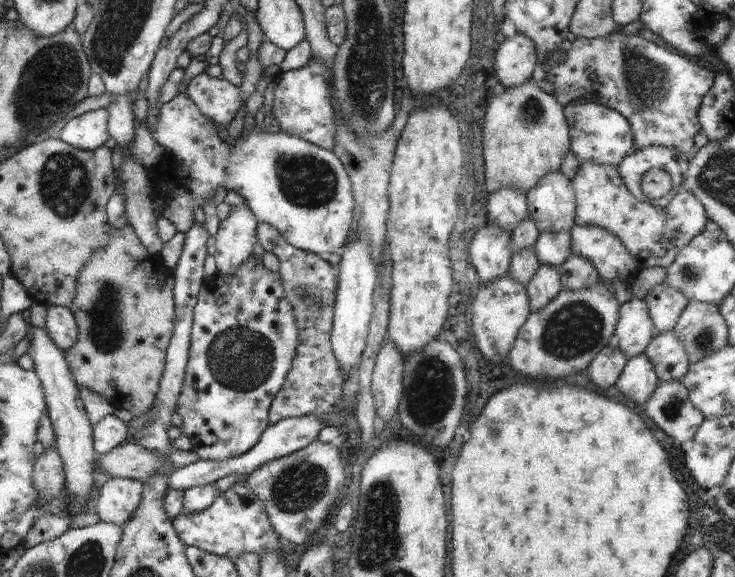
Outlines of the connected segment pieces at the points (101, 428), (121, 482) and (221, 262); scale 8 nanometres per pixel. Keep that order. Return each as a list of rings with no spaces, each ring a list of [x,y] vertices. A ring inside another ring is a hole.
[[[106,415],[91,426],[91,437],[96,454],[104,454],[129,441],[128,424],[115,415]]]
[[[109,478],[99,488],[98,516],[105,523],[124,525],[140,502],[142,487],[143,484],[136,479]]]
[[[246,203],[232,206],[229,216],[219,221],[213,255],[218,274],[234,272],[252,256],[252,245],[257,242],[257,223],[256,215]]]

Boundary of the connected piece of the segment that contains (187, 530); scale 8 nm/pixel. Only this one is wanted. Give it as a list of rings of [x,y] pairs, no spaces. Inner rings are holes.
[[[243,480],[227,488],[226,492],[218,493],[216,500],[208,508],[193,513],[186,513],[183,510],[182,513],[173,518],[172,522],[178,538],[180,538],[186,547],[196,547],[200,550],[217,554],[218,556],[224,555],[230,557],[232,560],[240,556],[240,553],[243,552],[253,552],[260,556],[266,549],[276,551],[280,558],[282,558],[281,555],[284,555],[283,557],[286,556],[286,553],[283,554],[279,551],[282,545],[280,542],[283,539],[278,540],[280,536],[270,524],[262,501],[248,488],[248,485]]]

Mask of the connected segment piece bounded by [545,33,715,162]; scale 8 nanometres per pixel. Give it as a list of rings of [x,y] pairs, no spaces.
[[[614,33],[609,37],[597,39],[576,37],[574,42],[566,46],[566,62],[557,67],[547,66],[546,73],[545,79],[554,84],[553,95],[563,107],[572,102],[590,100],[622,114],[630,123],[635,152],[659,146],[674,151],[678,162],[689,162],[693,157],[694,136],[701,132],[697,110],[705,94],[712,88],[715,74],[692,62],[686,55],[676,54],[636,35]]]

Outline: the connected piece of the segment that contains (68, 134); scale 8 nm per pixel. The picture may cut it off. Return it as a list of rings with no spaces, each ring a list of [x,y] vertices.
[[[107,110],[88,111],[66,123],[56,138],[77,149],[93,151],[109,138]]]

